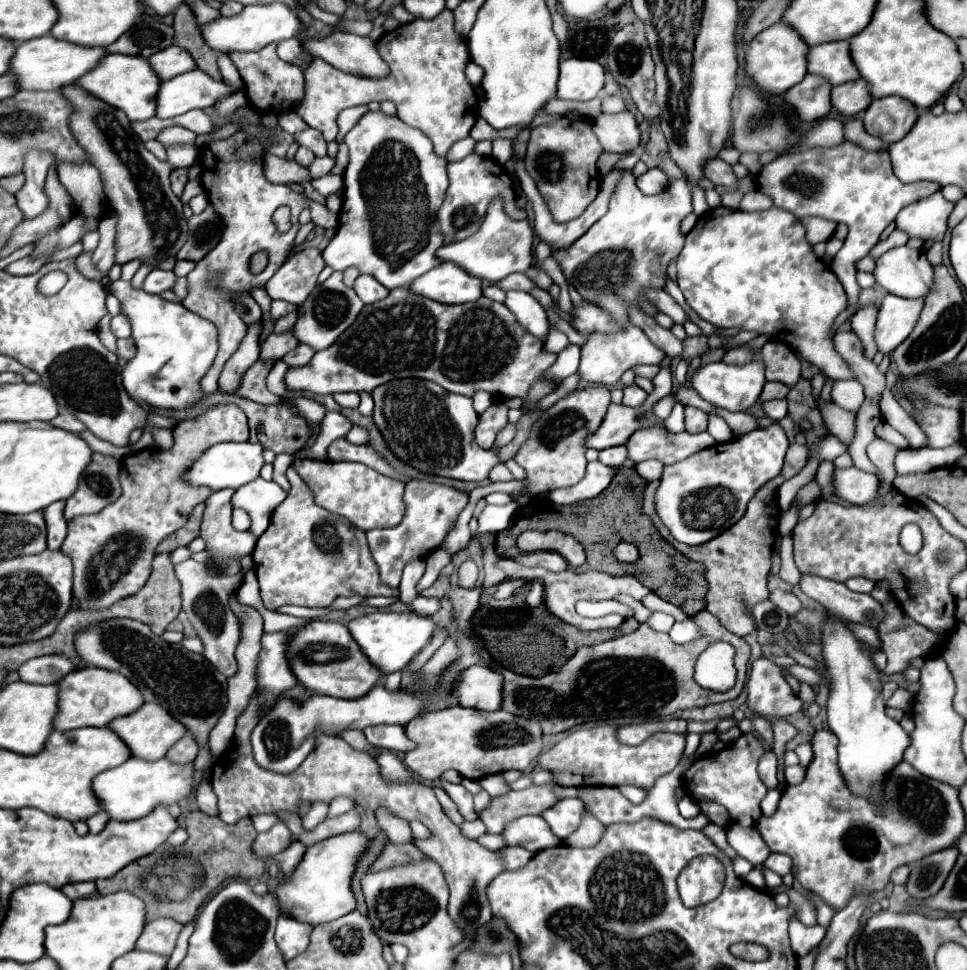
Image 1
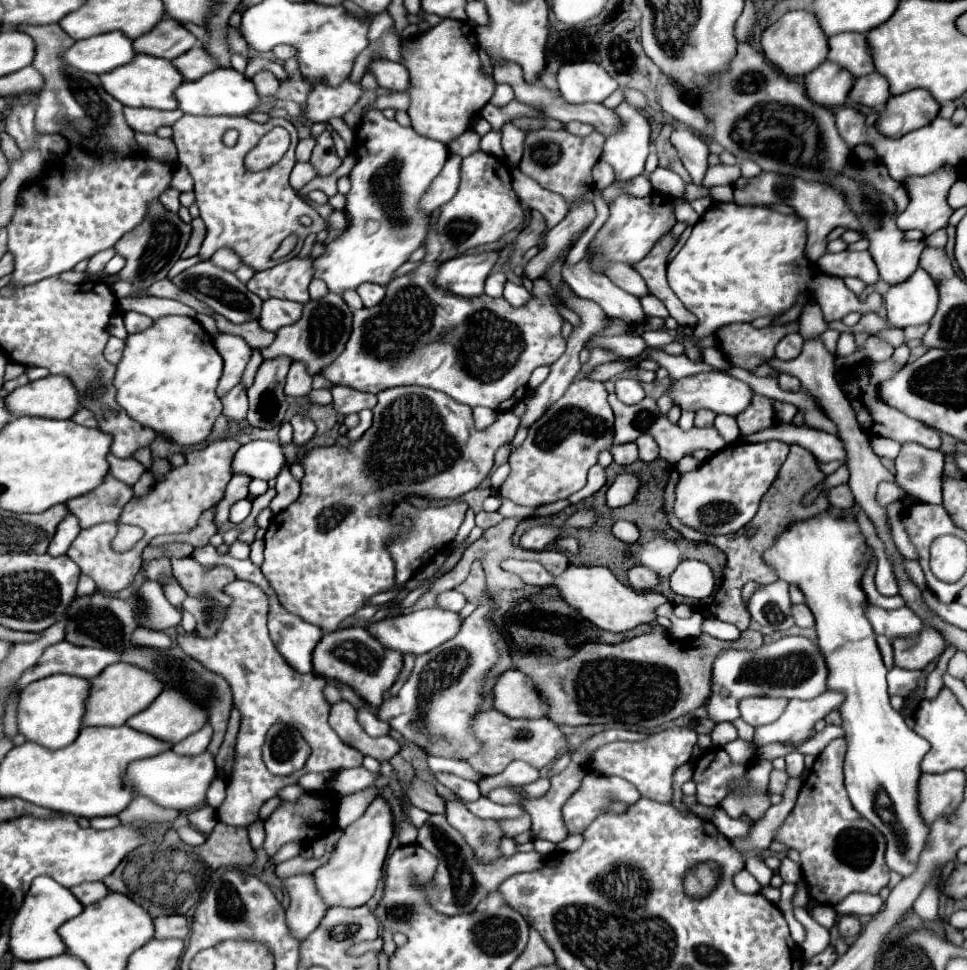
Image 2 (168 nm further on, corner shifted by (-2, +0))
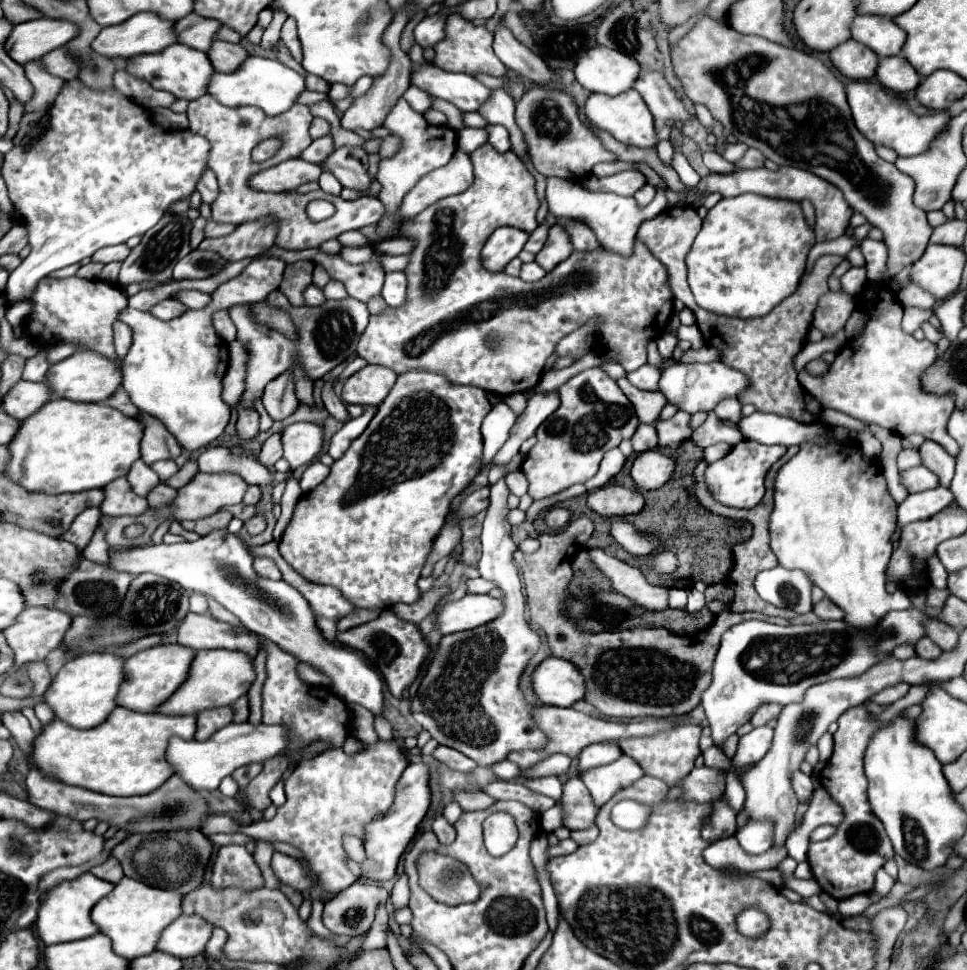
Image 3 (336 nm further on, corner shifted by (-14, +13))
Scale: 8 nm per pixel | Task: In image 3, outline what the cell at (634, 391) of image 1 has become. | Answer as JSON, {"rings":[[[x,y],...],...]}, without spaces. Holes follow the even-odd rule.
{"rings":[[[642,365],[640,369],[628,373],[628,381],[638,387],[638,389],[646,389],[646,391],[656,391],[658,389],[658,379],[660,379],[660,371],[652,365]]]}

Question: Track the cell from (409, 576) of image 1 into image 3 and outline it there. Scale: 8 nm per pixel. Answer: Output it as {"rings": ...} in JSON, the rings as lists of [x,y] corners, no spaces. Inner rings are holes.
{"rings":[[[466,593],[462,599],[448,601],[438,609],[438,613],[436,613],[438,631],[442,635],[450,635],[454,631],[458,633],[458,631],[474,629],[474,627],[480,627],[480,625],[496,619],[500,615],[500,611],[502,611],[500,599],[492,599],[490,595]]]}

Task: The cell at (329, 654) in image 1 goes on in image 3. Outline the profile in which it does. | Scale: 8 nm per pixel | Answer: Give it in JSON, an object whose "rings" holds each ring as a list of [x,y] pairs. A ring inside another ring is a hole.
{"rings":[[[384,609],[380,613],[380,617],[374,621],[368,621],[364,625],[338,633],[336,641],[342,643],[344,647],[352,647],[354,651],[362,651],[366,655],[366,659],[376,669],[380,669],[380,673],[394,697],[402,697],[402,691],[406,687],[410,687],[410,683],[416,679],[416,675],[420,673],[420,665],[424,663],[424,659],[428,655],[428,645],[422,639],[418,627],[412,623],[400,621],[390,609]]]}

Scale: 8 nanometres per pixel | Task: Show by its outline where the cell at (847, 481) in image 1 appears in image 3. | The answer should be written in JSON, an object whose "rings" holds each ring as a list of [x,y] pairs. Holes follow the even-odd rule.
{"rings":[[[922,465],[906,469],[906,471],[900,471],[900,481],[908,489],[908,493],[938,487],[938,477],[932,471],[928,471],[926,467],[922,467]]]}

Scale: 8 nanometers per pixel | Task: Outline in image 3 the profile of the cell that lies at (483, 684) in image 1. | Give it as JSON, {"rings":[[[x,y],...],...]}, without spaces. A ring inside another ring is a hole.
{"rings":[[[548,657],[530,675],[532,691],[544,705],[570,707],[584,697],[584,683],[578,669],[564,659]]]}

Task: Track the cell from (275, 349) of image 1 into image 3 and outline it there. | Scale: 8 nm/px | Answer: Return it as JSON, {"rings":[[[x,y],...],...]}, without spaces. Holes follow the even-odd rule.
{"rings":[[[290,371],[278,375],[276,379],[272,379],[266,385],[262,403],[274,421],[282,421],[296,411],[298,397],[294,395],[294,379],[292,379]]]}

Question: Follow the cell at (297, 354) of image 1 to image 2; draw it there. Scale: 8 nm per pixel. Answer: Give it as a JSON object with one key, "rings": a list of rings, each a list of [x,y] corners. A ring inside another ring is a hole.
{"rings":[[[292,364],[286,380],[286,394],[288,396],[308,396],[312,390],[312,378],[306,376],[306,370],[300,364]]]}

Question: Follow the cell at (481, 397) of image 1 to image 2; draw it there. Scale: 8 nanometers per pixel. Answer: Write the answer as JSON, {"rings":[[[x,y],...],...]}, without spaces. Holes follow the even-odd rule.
{"rings":[[[474,408],[474,420],[476,420],[476,428],[478,430],[486,430],[488,426],[494,424],[496,420],[496,412],[490,408]]]}

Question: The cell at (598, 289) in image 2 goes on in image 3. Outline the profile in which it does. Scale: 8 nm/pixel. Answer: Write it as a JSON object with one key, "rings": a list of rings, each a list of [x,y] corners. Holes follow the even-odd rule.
{"rings":[[[556,219],[556,223],[562,223],[568,229],[576,251],[594,251],[600,247],[594,231],[590,231],[590,227],[586,227],[586,223],[578,223],[572,219]]]}

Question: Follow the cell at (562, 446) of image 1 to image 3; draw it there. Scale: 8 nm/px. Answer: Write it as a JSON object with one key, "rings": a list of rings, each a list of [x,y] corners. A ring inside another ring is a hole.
{"rings":[[[586,369],[572,379],[568,379],[560,389],[560,407],[536,429],[538,443],[530,449],[528,457],[524,459],[520,471],[528,479],[528,495],[532,499],[544,499],[550,495],[556,495],[576,483],[586,483],[590,477],[596,475],[598,465],[606,451],[618,447],[622,439],[630,439],[638,427],[638,419],[634,413],[632,403],[628,397],[620,391],[616,381],[602,369]]]}

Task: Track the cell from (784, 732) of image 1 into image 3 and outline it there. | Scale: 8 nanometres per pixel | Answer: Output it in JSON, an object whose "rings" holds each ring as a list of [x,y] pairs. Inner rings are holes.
{"rings":[[[750,819],[750,821],[746,821],[746,825],[740,831],[736,831],[736,839],[746,853],[760,855],[772,847],[774,821]]]}

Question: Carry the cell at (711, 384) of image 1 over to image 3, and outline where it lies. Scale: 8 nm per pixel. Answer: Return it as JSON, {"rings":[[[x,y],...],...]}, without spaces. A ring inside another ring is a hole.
{"rings":[[[722,361],[714,363],[674,363],[662,371],[660,377],[660,391],[666,395],[668,403],[676,405],[678,409],[686,413],[696,411],[712,411],[718,401],[728,397],[738,397],[746,385],[750,385],[748,377],[740,371],[724,365]]]}

